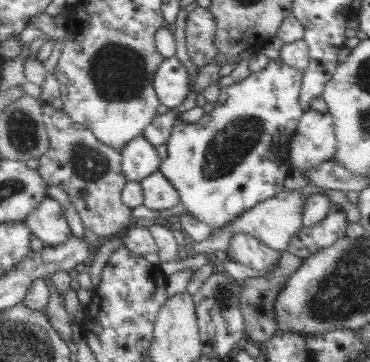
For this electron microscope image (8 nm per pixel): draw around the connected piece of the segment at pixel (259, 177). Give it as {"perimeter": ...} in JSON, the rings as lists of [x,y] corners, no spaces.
{"perimeter":[[[279,57],[268,60],[265,67],[250,72],[245,79],[221,86],[213,110],[206,111],[196,123],[177,122],[166,140],[167,156],[159,165],[159,172],[176,190],[179,201],[194,219],[212,229],[237,218],[243,211],[282,190],[282,181],[292,170],[287,149],[294,128],[303,114],[298,103],[301,73]]]}

